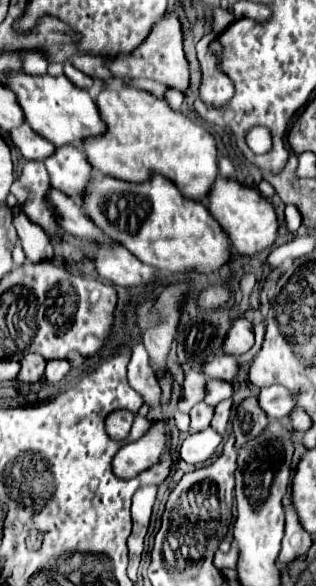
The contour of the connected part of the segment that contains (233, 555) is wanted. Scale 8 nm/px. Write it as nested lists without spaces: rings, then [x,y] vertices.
[[[231,546],[231,550],[227,554],[217,552],[213,556],[213,564],[217,568],[235,568],[235,562],[237,562],[237,546]]]

